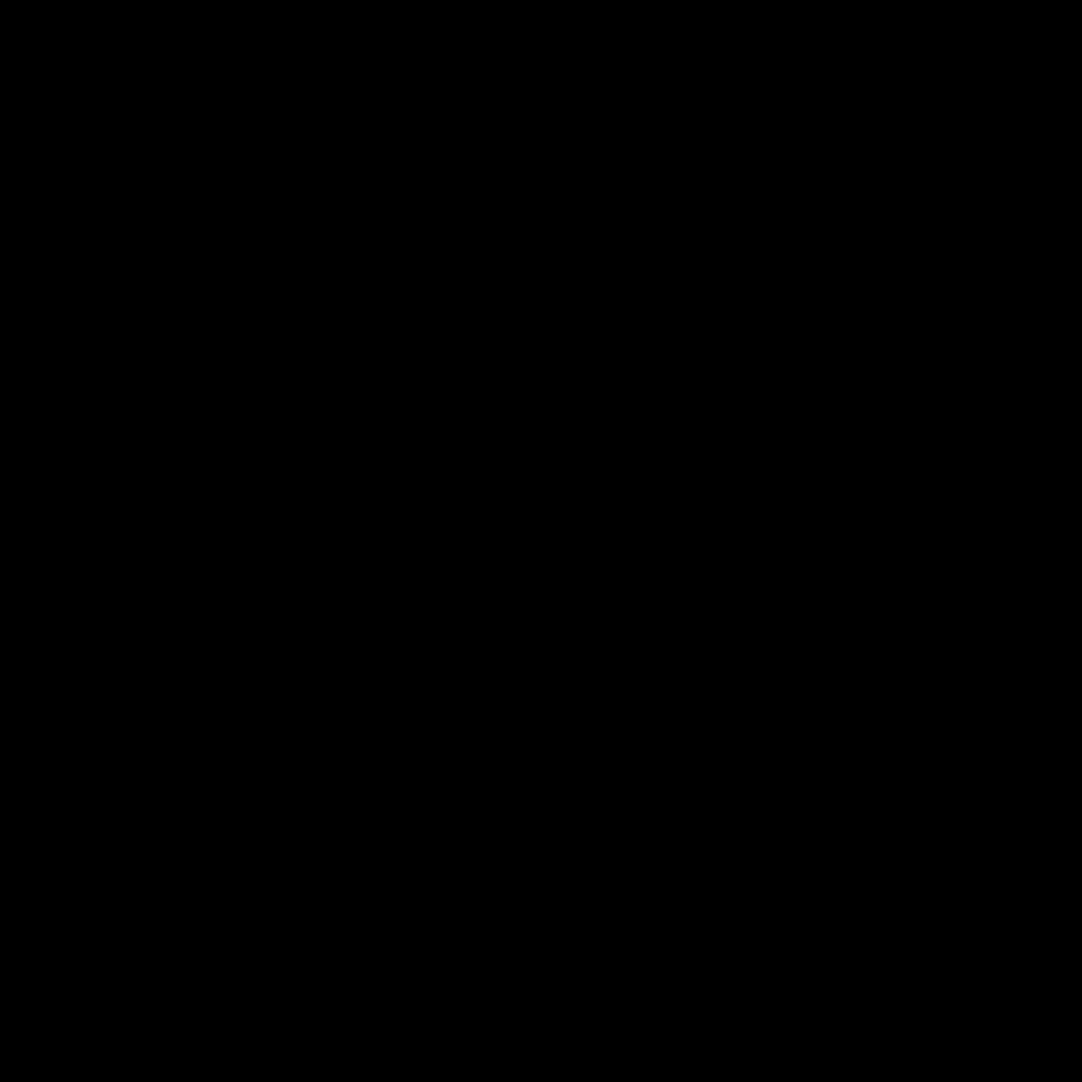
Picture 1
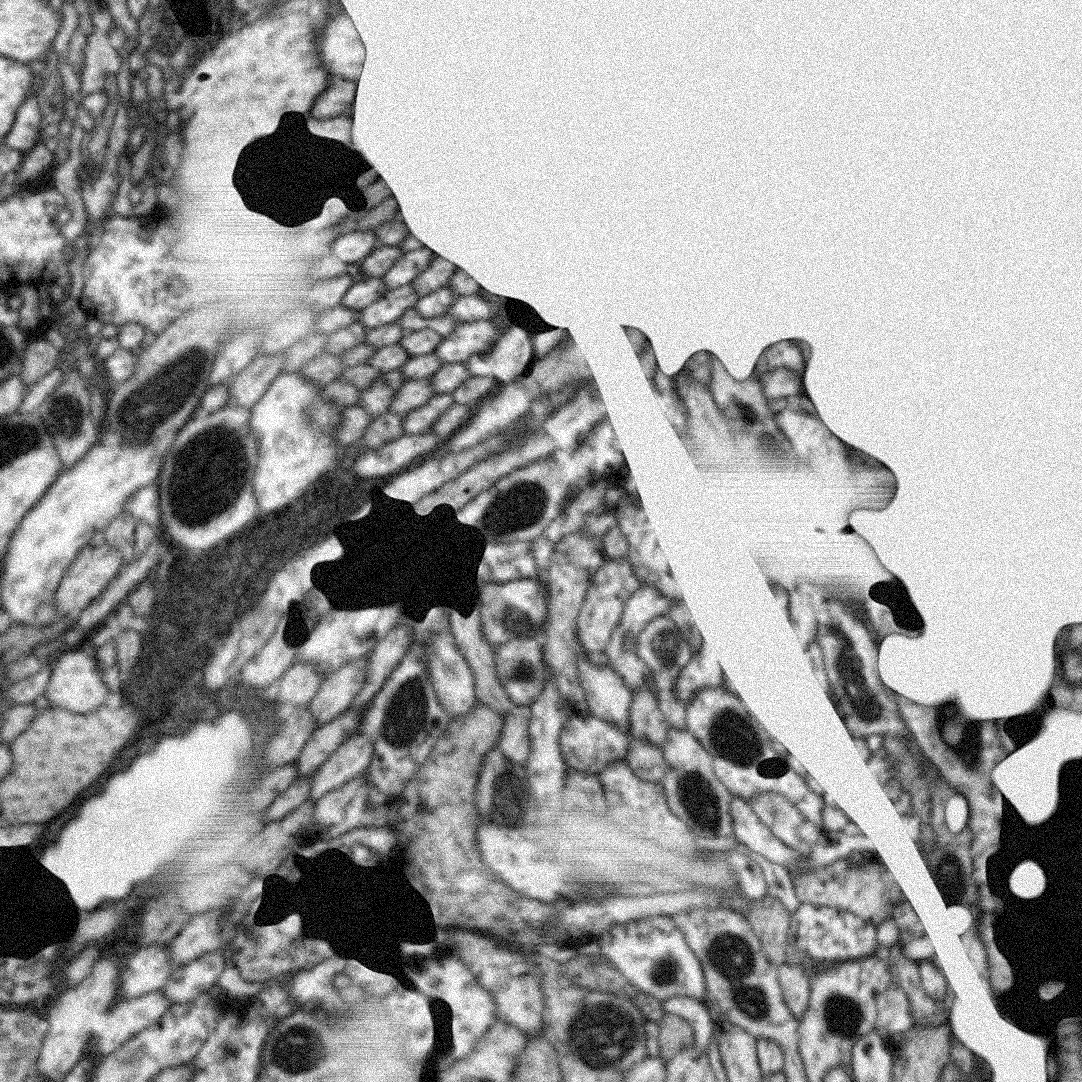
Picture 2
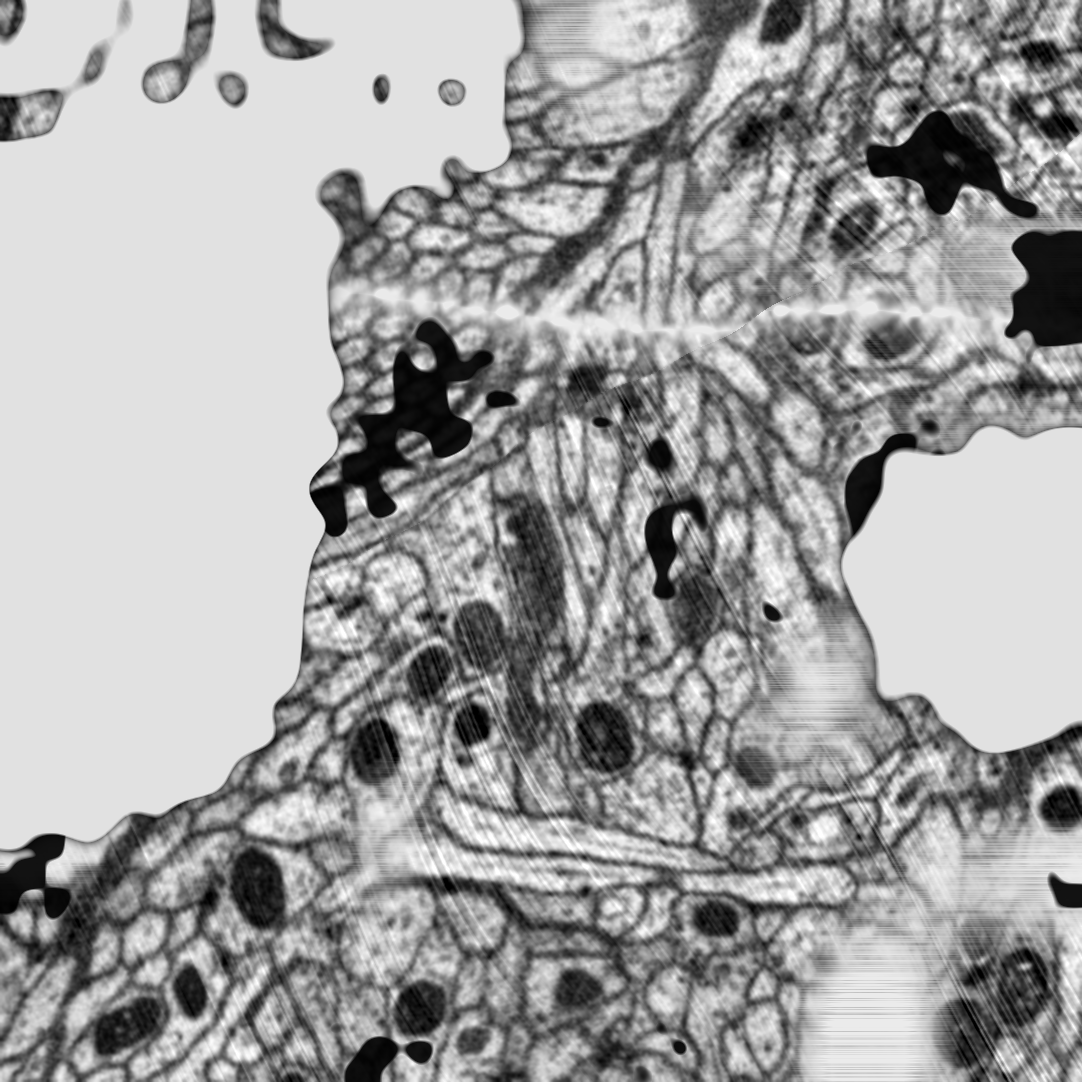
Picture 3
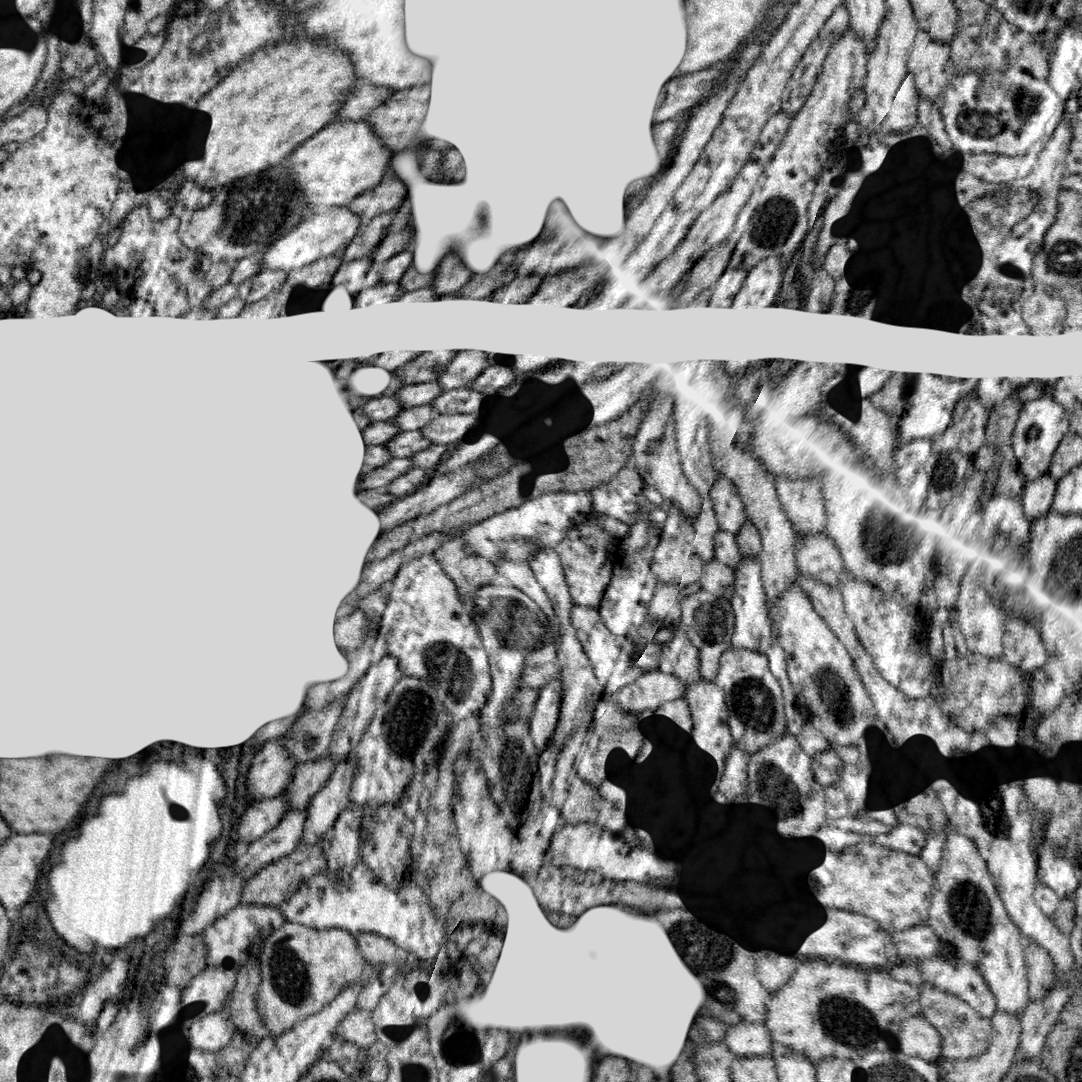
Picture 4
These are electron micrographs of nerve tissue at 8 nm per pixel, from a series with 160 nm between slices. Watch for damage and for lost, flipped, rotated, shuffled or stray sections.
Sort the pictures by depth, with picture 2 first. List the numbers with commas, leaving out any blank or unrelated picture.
2, 4, 3

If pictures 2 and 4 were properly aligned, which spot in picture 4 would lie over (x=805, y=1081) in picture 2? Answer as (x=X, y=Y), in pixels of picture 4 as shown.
(x=795, y=1081)

